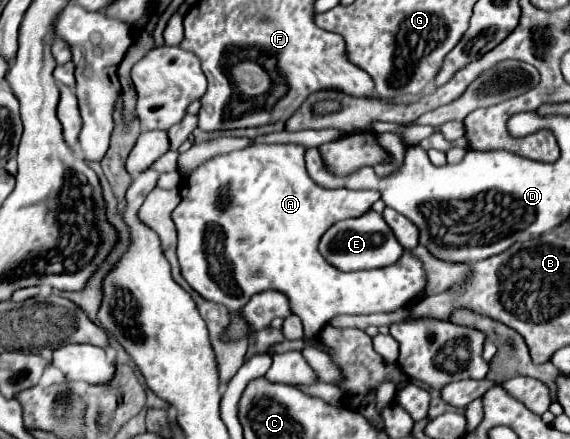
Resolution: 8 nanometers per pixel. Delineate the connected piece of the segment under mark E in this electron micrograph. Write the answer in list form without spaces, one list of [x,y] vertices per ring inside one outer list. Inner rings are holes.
[[[375,210],[365,212],[359,218],[349,218],[333,224],[319,240],[321,256],[335,268],[349,272],[349,270],[369,270],[369,268],[383,268],[399,260],[403,254],[401,244],[395,240],[391,228],[385,224],[383,216]]]

